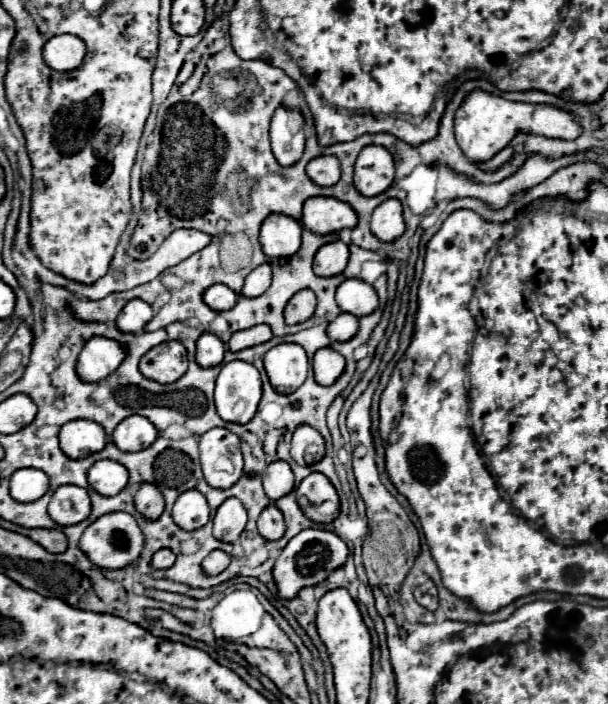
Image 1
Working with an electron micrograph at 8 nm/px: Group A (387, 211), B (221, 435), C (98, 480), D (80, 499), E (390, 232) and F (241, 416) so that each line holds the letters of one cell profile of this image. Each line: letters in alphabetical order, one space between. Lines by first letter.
A E
B
C
D
F

